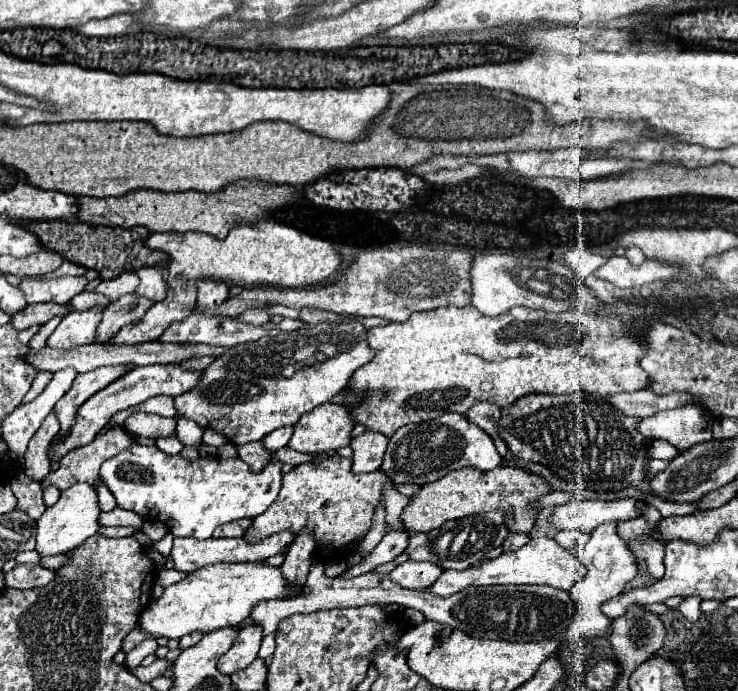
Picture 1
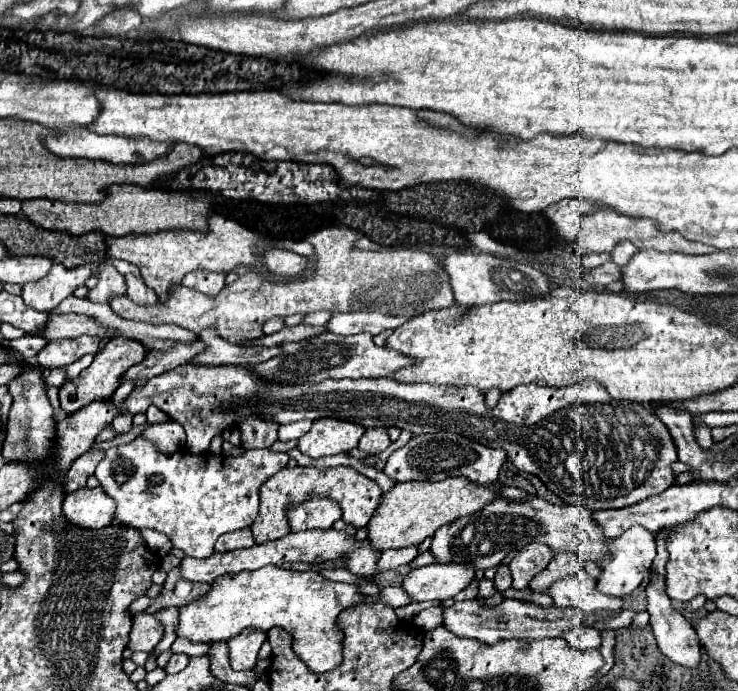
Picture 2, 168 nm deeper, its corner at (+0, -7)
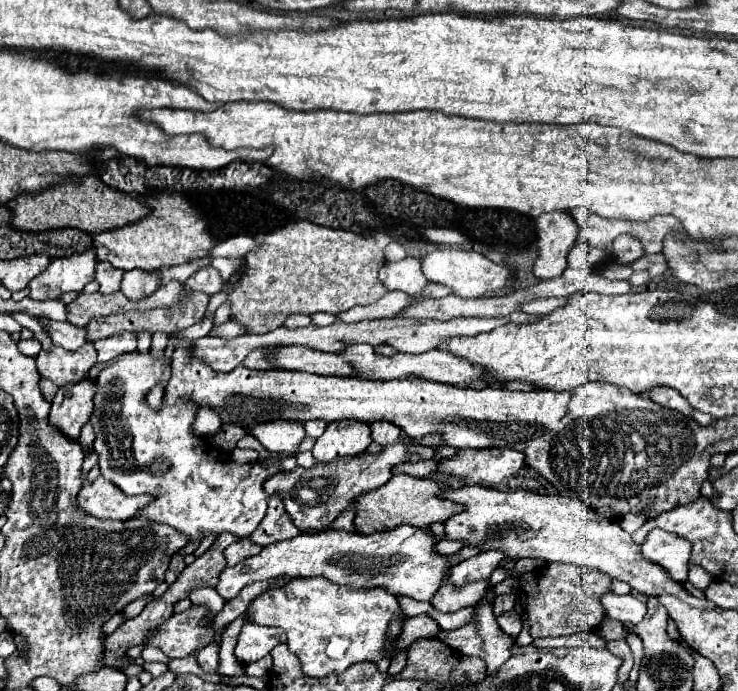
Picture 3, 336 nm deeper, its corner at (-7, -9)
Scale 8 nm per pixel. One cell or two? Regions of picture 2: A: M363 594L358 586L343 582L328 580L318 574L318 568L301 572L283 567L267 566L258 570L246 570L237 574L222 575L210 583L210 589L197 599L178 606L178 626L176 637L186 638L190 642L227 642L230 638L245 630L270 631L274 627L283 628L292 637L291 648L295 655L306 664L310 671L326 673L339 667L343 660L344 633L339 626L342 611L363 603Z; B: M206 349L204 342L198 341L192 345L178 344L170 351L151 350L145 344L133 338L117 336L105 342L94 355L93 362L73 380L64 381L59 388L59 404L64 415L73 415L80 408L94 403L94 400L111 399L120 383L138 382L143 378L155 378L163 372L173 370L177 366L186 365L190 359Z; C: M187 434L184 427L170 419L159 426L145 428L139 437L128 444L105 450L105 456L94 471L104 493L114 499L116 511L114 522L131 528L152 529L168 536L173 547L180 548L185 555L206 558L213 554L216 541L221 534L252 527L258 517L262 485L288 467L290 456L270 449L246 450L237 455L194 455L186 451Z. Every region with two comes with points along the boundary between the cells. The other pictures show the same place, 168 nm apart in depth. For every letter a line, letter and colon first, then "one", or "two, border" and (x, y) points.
A: one
B: two, border (151, 351), (140, 361), (130, 365), (121, 374), (120, 382)
C: two, border (139, 437), (149, 441), (164, 453), (185, 450)

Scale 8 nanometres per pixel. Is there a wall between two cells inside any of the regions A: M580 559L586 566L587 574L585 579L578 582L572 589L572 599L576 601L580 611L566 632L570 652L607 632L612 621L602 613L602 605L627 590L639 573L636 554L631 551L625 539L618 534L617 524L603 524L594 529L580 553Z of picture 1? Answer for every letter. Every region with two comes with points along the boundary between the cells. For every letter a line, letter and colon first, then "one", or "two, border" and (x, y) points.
A: one

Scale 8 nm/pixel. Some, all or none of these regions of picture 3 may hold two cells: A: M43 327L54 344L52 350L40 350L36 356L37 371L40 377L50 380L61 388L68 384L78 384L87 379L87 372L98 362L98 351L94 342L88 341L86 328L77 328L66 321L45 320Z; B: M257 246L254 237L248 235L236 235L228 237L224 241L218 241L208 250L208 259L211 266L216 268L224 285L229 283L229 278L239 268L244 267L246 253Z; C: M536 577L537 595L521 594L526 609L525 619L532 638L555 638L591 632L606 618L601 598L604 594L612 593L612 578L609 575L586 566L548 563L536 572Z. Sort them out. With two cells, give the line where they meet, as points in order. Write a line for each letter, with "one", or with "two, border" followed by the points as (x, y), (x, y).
A: two, border (87, 340), (76, 349), (70, 350), (59, 346), (54, 347)
B: two, border (211, 259), (215, 257), (241, 257), (243, 259)
C: one

